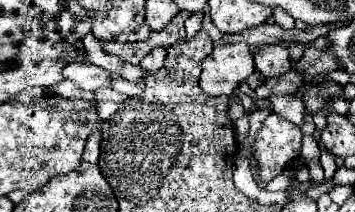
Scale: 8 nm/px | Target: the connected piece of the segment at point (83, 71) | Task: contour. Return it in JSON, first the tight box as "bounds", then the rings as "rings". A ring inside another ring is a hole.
{"bounds":[63,62,111,90],"rings":[[[71,62],[63,68],[63,76],[83,90],[99,90],[107,88],[111,84],[111,76],[107,70],[99,70],[93,64],[87,62]]]}

